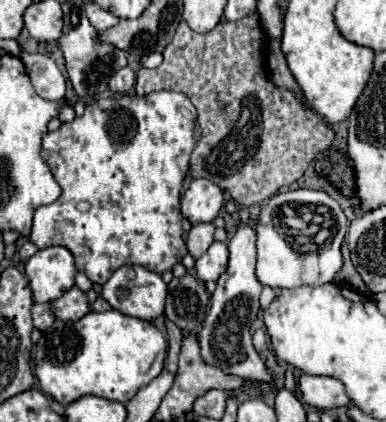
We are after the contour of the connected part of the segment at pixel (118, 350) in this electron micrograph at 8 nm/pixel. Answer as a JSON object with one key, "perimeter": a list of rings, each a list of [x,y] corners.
{"perimeter":[[[116,310],[88,312],[76,322],[56,320],[44,330],[36,344],[34,374],[40,390],[62,406],[88,394],[114,402],[128,402],[162,372],[166,350],[168,342],[152,322]]]}

